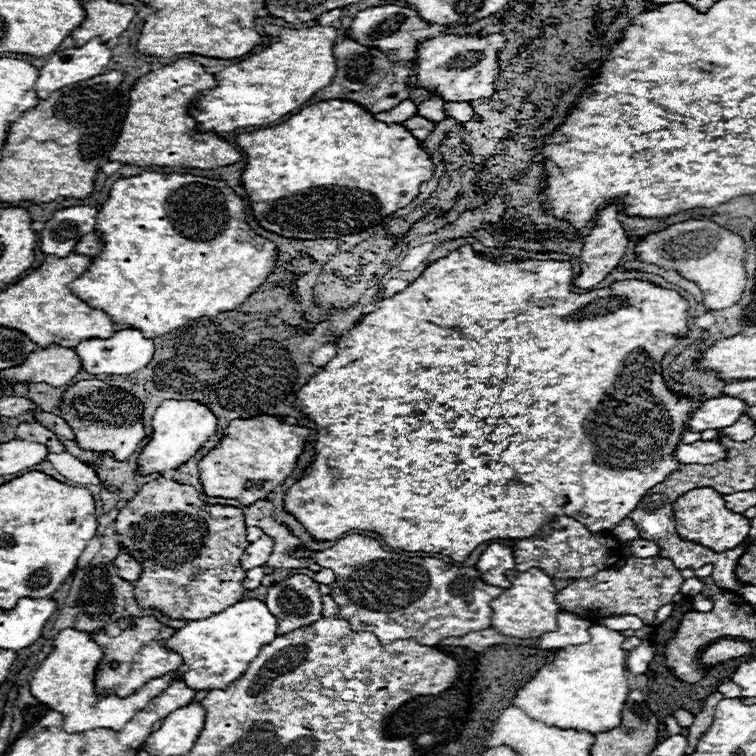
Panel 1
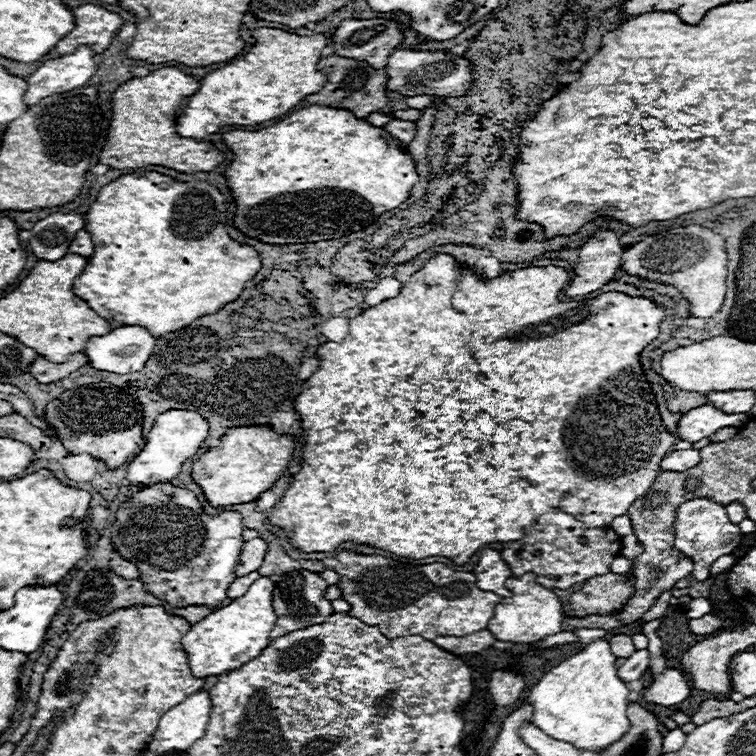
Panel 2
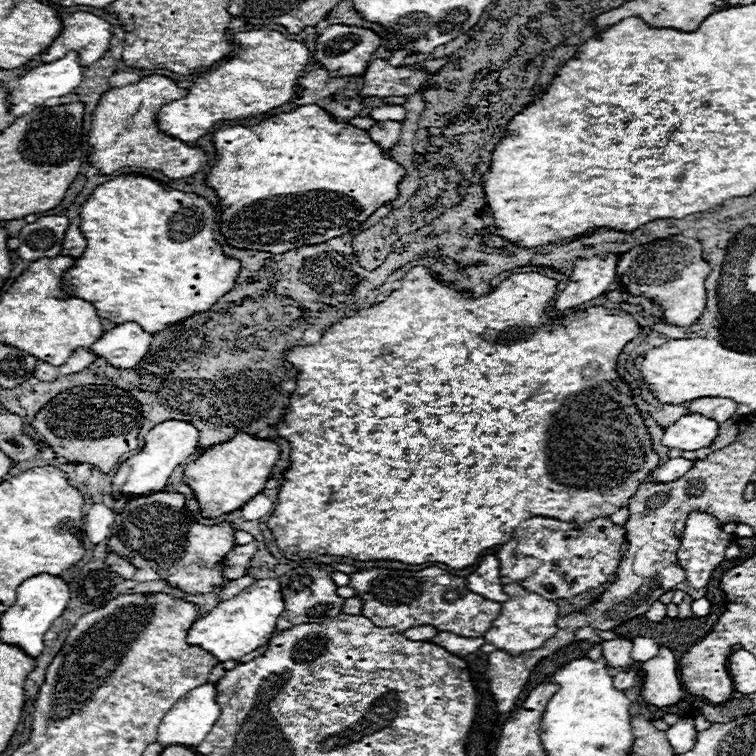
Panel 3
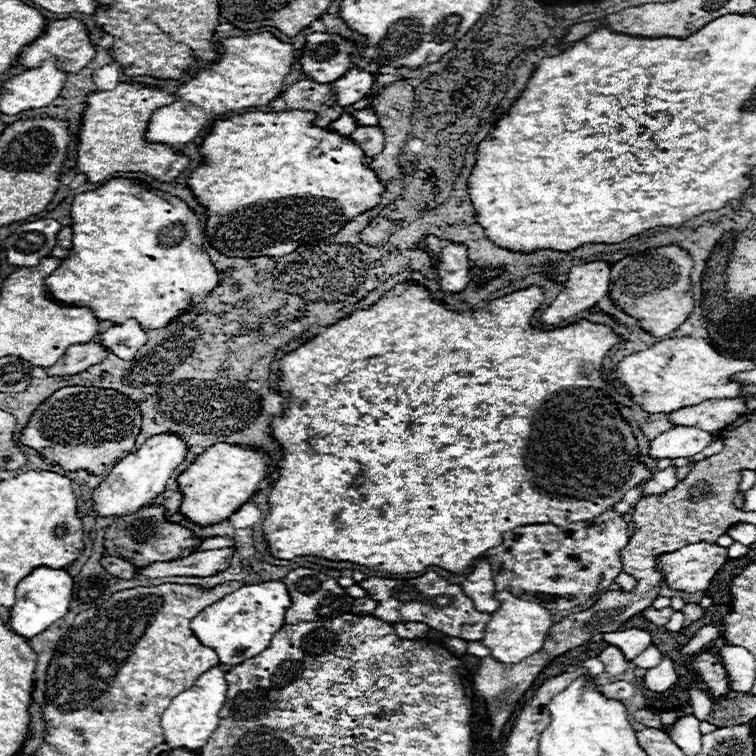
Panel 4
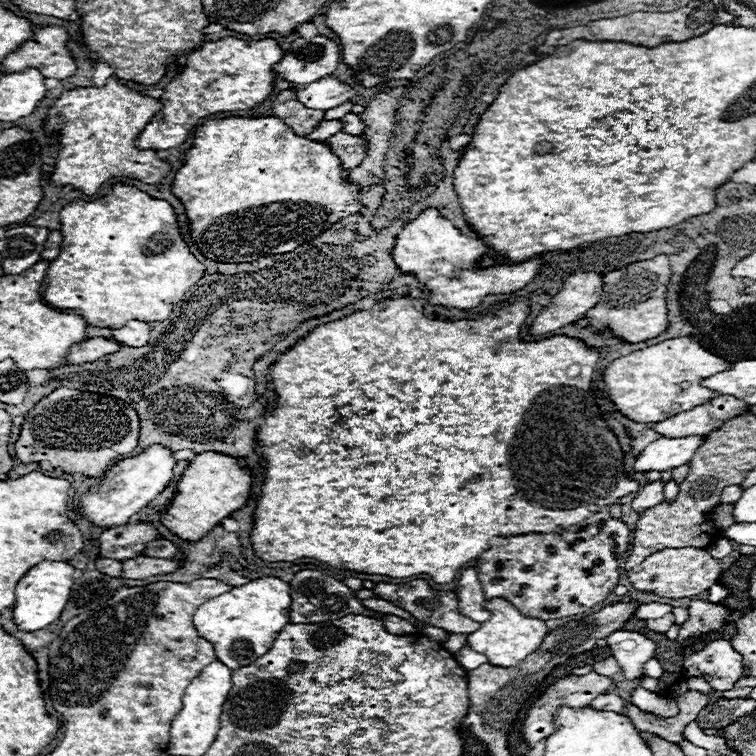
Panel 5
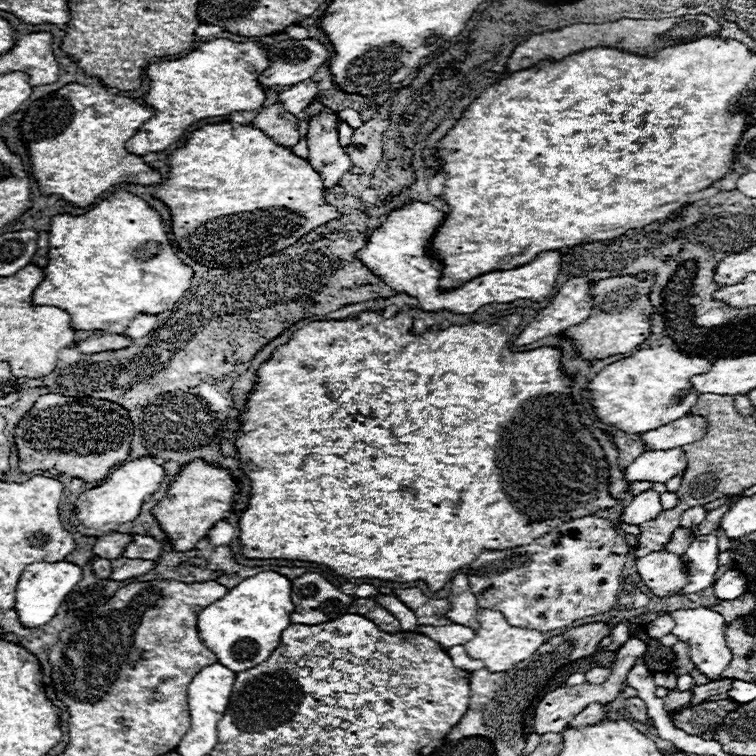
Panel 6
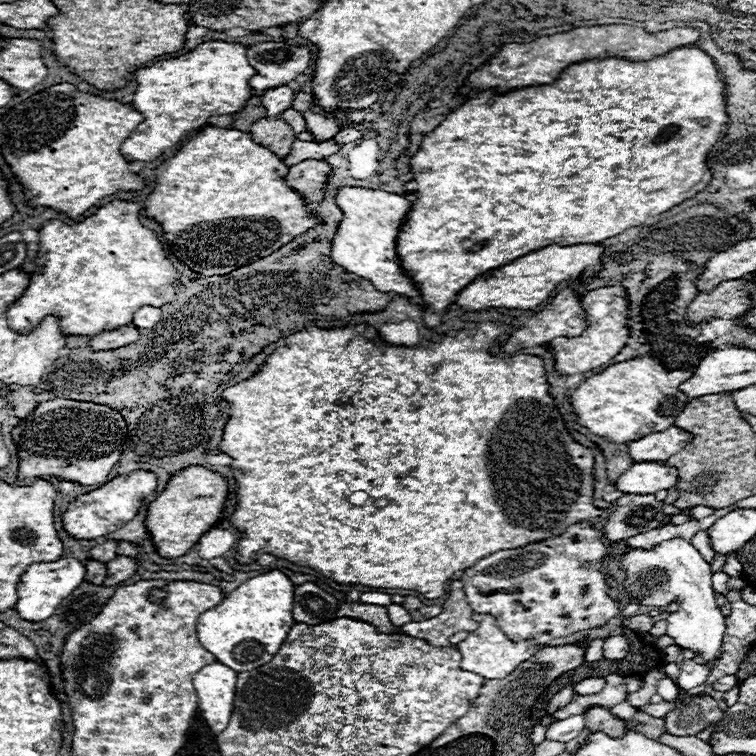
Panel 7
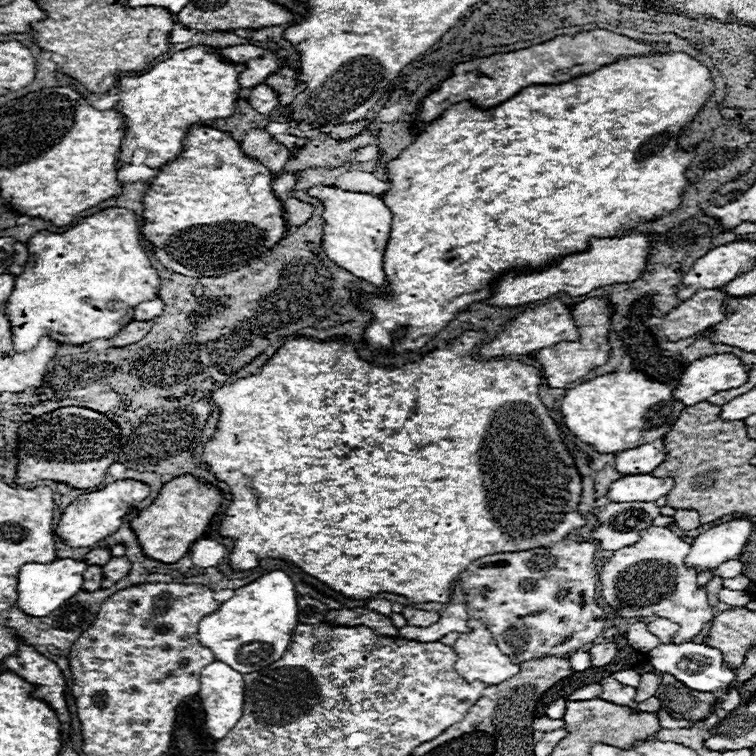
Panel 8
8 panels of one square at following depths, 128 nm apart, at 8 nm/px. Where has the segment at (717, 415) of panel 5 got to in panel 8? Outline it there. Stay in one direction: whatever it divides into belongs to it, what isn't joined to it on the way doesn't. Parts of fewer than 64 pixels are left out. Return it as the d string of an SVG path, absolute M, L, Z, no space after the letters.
M664 438L640 444L636 448L624 450L616 456L616 470L626 474L648 474L654 468L658 468L668 454L668 448L664 446Z

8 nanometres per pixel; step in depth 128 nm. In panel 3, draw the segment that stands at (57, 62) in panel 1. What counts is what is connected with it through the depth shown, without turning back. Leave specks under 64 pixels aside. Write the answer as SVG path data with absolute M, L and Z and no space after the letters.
M68 52L56 62L32 68L18 80L18 88L10 94L10 104L28 102L40 106L48 98L66 96L84 80L78 52Z

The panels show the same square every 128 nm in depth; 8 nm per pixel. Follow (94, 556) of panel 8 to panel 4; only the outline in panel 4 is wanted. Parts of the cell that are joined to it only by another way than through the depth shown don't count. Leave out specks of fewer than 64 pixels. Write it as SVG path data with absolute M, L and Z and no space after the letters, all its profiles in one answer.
M162 504L144 506L140 512L132 512L126 516L118 516L106 530L104 548L110 556L130 558L134 566L148 566L154 562L170 562L176 558L184 558L194 554L194 548L202 544L202 538L196 538L190 528L182 524L170 522L166 518L166 510Z

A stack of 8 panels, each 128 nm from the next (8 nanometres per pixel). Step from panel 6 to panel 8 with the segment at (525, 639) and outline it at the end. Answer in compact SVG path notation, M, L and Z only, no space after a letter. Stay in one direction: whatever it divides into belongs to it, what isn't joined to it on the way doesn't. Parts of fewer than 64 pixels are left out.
M470 620L472 632L460 634L454 644L456 650L456 672L472 682L482 680L486 684L500 684L510 676L518 674L518 664L512 664L506 654L500 652L492 634L480 620Z

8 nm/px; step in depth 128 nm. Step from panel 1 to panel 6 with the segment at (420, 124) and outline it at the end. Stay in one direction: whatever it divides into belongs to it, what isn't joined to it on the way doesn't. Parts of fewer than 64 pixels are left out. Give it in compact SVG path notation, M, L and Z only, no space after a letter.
M330 112L320 114L310 122L310 130L306 134L312 166L318 168L318 172L324 178L324 186L332 188L338 184L338 180L352 168L352 160L346 154L346 148L338 142L338 130L336 130L336 118Z

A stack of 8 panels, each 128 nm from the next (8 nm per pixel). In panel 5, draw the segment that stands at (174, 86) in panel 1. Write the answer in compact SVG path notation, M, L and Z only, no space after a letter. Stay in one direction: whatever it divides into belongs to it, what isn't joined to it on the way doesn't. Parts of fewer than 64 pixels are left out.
M110 78L102 88L94 86L64 92L50 108L46 120L46 130L58 130L62 144L50 182L58 186L72 184L88 196L96 194L106 180L116 176L138 178L146 184L160 182L170 172L170 164L158 158L156 150L140 150L134 146L146 122L160 110L162 104L158 98L130 90L116 78Z

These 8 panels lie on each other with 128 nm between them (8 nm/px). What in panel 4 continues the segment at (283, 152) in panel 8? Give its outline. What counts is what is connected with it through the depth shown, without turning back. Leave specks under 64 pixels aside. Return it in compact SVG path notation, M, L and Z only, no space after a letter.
M298 80L284 94L282 100L290 110L314 110L318 114L316 126L330 126L344 114L344 108L336 104L332 84L320 84L316 80Z

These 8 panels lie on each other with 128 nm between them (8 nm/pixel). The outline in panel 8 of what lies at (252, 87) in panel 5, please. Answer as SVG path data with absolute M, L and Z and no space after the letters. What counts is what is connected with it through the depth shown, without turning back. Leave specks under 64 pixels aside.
M192 46L176 52L164 62L158 62L140 76L122 78L120 102L116 108L126 120L126 136L118 154L120 162L160 168L182 152L182 140L194 124L234 114L242 90L238 76L244 68L244 64L222 60L220 48Z

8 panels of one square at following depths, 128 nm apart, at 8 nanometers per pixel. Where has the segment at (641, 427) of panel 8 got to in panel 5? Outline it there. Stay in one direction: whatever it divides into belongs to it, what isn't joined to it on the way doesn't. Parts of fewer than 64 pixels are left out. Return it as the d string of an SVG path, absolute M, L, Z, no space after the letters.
M670 338L614 360L604 370L604 384L616 410L636 422L660 422L674 414L702 406L718 396L702 386L702 380L732 368L720 356L710 354L692 338Z

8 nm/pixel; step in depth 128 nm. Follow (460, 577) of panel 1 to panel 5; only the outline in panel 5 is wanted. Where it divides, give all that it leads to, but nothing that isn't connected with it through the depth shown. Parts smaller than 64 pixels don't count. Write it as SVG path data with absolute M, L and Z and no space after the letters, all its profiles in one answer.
M412 580L412 582L406 582L406 584L388 584L388 582L378 582L372 592L382 598L382 600L388 600L392 602L394 606L410 612L416 620L420 622L426 622L426 624L432 624L436 628L442 628L450 634L472 634L476 632L482 624L480 622L474 622L466 616L460 614L458 610L458 596L456 592L438 592L434 588L428 586L426 580Z

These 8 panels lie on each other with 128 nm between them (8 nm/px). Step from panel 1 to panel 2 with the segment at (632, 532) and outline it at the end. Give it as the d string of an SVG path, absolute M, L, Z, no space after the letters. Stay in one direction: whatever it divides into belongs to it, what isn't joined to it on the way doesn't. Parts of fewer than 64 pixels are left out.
M624 514L624 516L618 516L618 518L614 518L614 522L610 524L620 536L628 536L628 534L632 534L632 522L630 522L630 518Z

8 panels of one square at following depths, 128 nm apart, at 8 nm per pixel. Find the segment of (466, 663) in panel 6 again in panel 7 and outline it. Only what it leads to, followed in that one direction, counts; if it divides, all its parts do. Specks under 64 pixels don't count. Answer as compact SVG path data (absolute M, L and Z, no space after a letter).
M460 580L450 582L450 596L444 602L444 612L432 620L410 622L400 626L402 634L422 638L432 646L448 648L446 640L460 630L476 630L478 624L472 620L472 608L466 602L466 592Z

